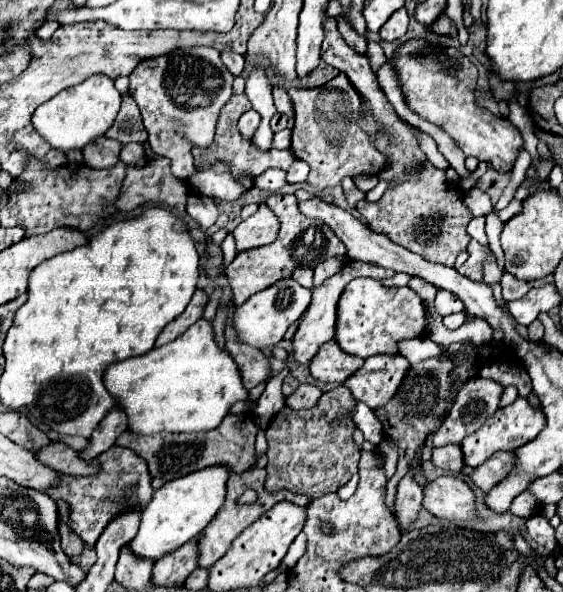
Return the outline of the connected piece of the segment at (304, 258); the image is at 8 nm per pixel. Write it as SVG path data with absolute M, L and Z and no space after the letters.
M271 194L263 200L263 204L273 210L273 214L279 218L279 236L273 244L253 248L247 252L239 252L235 260L225 268L225 274L229 278L231 290L233 290L233 304L241 306L249 296L253 296L259 290L269 288L281 278L291 276L293 268L315 268L315 264L323 262L331 256L345 256L345 244L335 236L335 232L319 220L307 218L299 212L299 202L293 194Z

